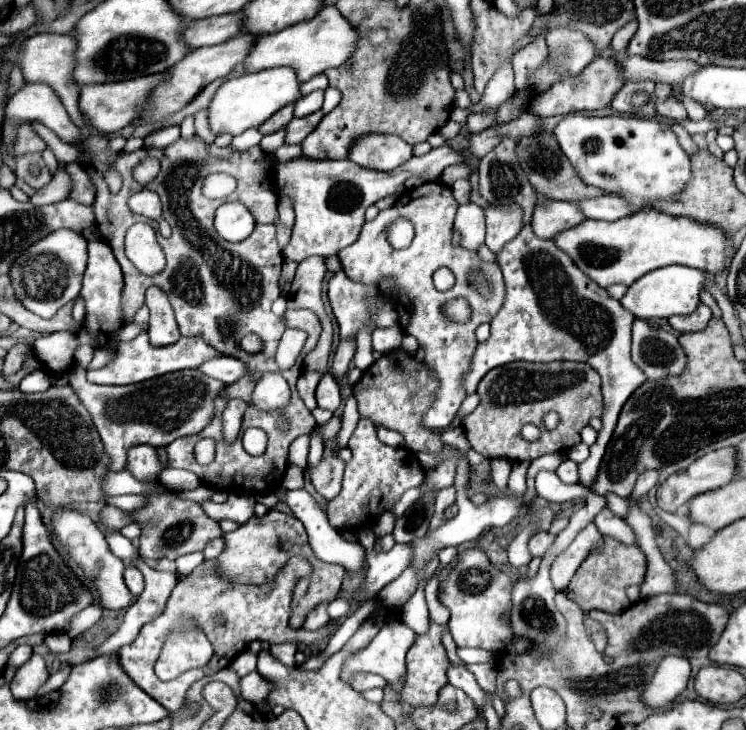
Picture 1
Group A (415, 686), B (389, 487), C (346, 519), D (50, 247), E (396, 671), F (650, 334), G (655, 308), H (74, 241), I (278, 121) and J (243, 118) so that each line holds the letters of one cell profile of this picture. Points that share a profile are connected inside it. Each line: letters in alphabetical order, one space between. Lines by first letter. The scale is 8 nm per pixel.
A
B C
D H
E
F
G
I
J

